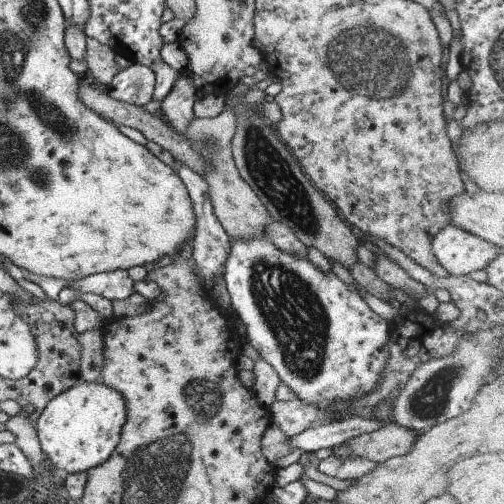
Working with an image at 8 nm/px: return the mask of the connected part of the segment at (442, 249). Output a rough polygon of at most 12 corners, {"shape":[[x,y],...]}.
{"shape":[[448,225],[432,252],[450,275],[484,270],[503,251]]}

